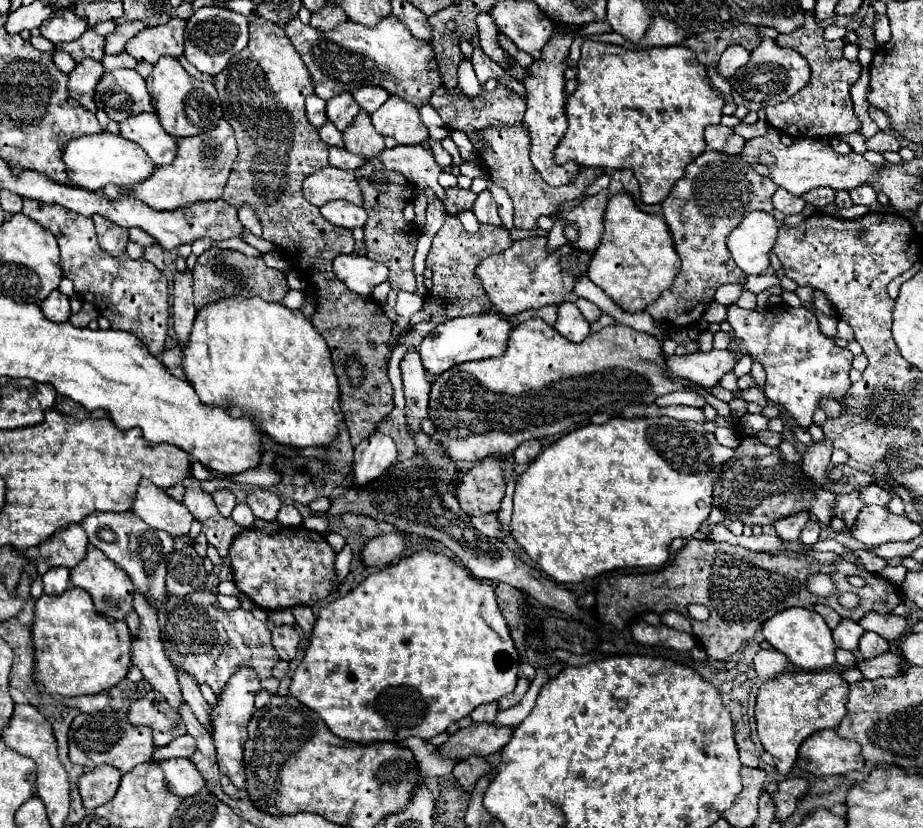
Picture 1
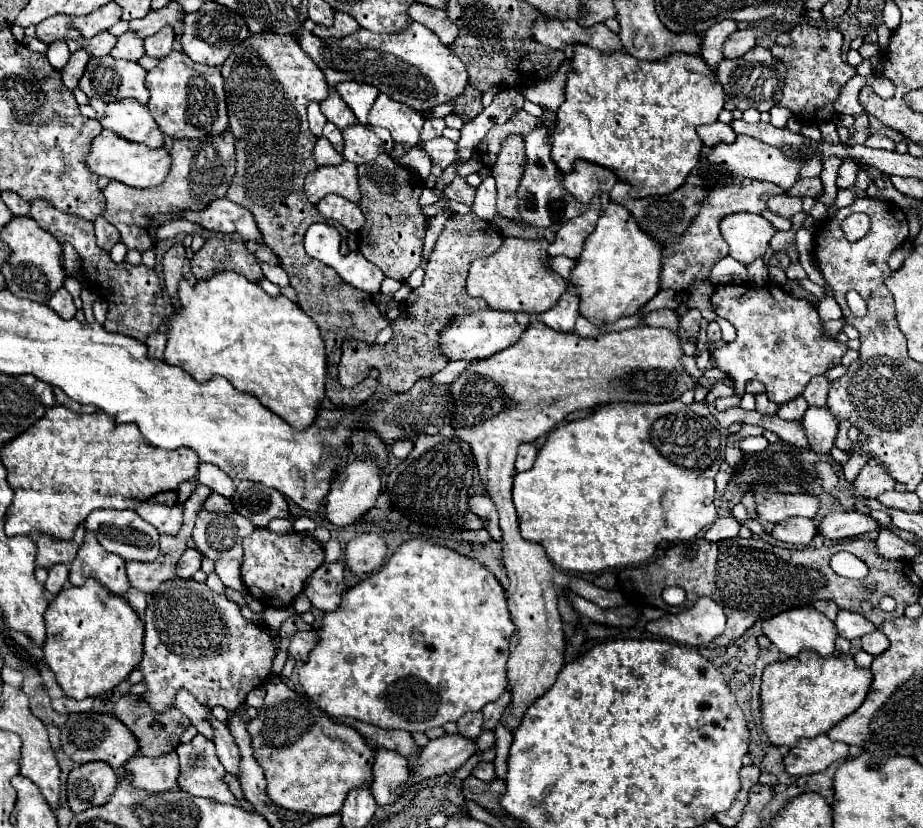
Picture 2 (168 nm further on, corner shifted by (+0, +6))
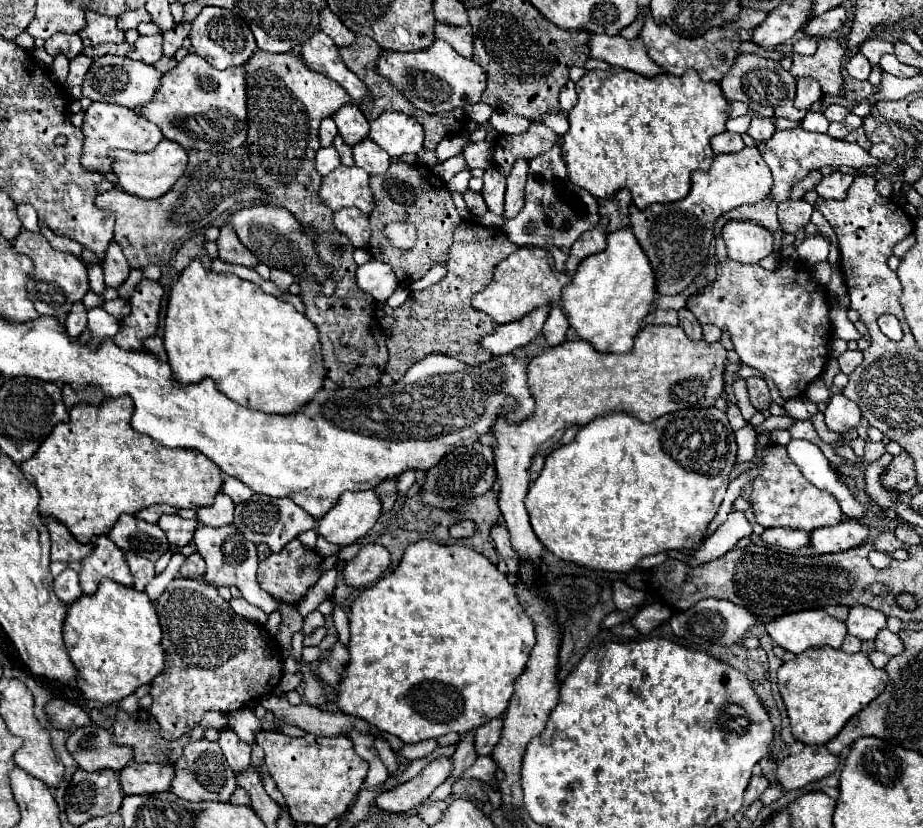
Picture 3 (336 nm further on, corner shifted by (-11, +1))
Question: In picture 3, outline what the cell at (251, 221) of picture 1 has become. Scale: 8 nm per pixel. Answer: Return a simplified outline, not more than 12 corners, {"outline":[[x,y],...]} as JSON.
{"outline":[[271,270],[271,280],[287,292],[295,282],[287,270]]}

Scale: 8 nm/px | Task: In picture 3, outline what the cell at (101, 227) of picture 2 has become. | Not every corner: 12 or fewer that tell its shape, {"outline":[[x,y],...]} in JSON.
{"outline":[[115,240],[107,246],[101,268],[107,286],[121,286],[129,266]]}

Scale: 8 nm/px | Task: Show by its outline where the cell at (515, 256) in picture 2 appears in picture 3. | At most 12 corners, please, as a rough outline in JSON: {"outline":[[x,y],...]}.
{"outline":[[517,248],[471,300],[497,324],[561,302],[571,276]]}

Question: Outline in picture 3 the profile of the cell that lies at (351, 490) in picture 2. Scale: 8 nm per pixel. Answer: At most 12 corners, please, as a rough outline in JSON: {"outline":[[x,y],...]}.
{"outline":[[375,490],[345,492],[321,518],[337,546],[367,536],[379,516]]}

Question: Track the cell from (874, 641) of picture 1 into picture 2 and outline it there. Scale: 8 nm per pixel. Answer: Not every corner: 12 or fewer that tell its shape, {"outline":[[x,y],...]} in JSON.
{"outline":[[880,629],[862,637],[862,649],[870,655],[884,653],[890,645]]}

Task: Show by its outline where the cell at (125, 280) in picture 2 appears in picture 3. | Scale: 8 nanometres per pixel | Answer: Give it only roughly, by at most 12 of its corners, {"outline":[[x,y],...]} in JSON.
{"outline":[[143,278],[115,344],[141,350],[157,334],[163,286]]}

